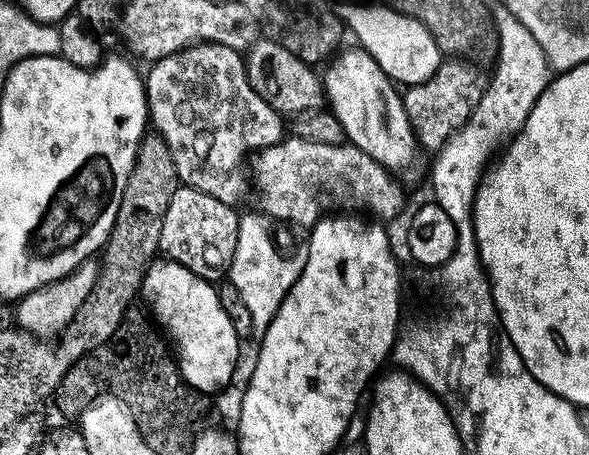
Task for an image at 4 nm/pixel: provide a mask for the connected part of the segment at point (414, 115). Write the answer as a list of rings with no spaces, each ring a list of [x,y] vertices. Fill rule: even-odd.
[[[444,60],[428,80],[416,86],[408,86],[403,91],[406,116],[410,120],[416,139],[425,151],[435,152],[443,148],[468,123],[468,117],[482,99],[488,86],[489,75],[483,74],[471,61]]]

